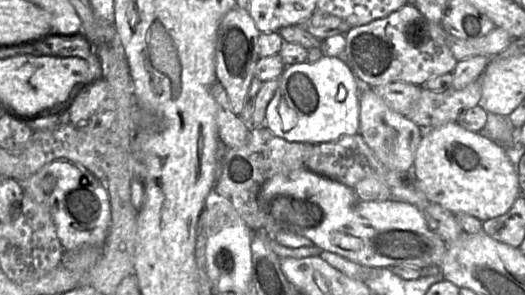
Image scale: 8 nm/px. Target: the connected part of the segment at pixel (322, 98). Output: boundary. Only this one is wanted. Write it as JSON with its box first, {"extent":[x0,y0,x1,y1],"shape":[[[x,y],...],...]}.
{"extent":[265,56,361,145],"shape":[[[324,56],[313,64],[286,66],[278,81],[265,115],[266,127],[277,137],[314,145],[359,133],[361,87],[341,58]]]}

